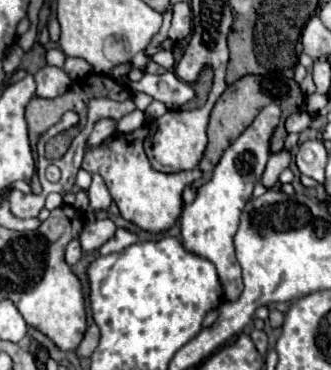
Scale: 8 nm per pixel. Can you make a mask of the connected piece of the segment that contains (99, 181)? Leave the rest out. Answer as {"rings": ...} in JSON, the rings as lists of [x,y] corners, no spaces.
{"rings":[[[93,174],[93,182],[87,188],[87,194],[89,194],[89,208],[87,208],[89,214],[103,212],[103,210],[107,210],[111,206],[109,190],[107,190],[107,186],[105,186],[105,182],[103,182],[103,178],[99,174]]]}

